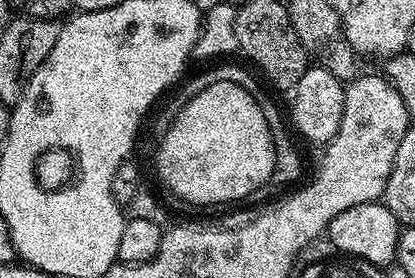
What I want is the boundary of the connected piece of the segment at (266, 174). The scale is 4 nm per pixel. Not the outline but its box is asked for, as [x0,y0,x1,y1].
[158,81,274,207]

